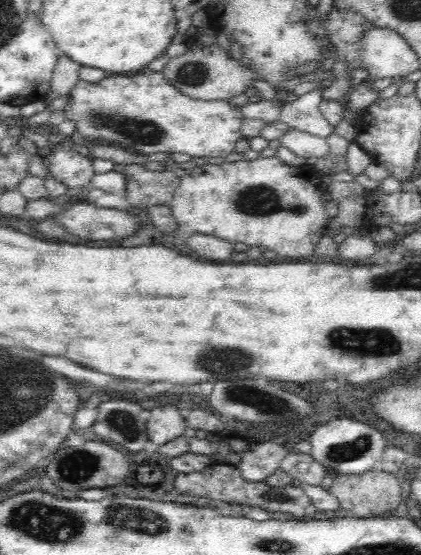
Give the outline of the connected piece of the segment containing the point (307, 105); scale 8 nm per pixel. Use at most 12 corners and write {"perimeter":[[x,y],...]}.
{"perimeter":[[322,90],[288,97],[279,121],[328,139],[334,126],[322,115]]}

